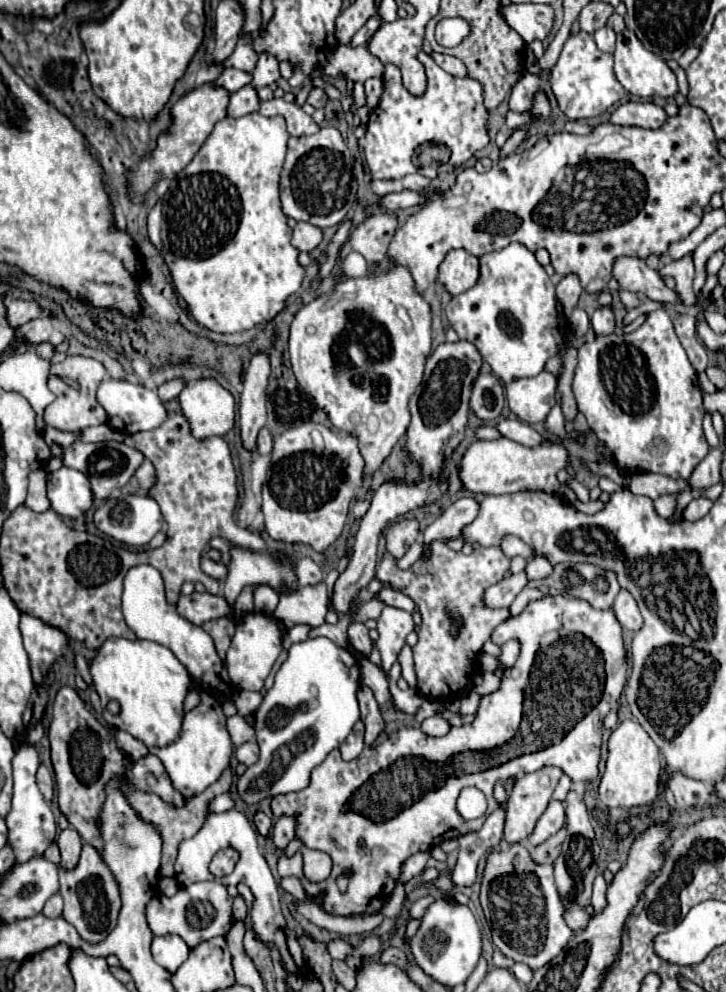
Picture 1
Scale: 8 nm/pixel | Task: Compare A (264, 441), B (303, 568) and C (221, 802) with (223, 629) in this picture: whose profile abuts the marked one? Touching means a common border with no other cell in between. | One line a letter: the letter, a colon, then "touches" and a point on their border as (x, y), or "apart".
A: apart
B: apart
C: apart

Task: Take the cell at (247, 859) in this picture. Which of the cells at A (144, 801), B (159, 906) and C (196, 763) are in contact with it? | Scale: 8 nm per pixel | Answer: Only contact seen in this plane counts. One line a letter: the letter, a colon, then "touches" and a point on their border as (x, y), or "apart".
A: touches (184, 841)
B: touches (204, 880)
C: apart

